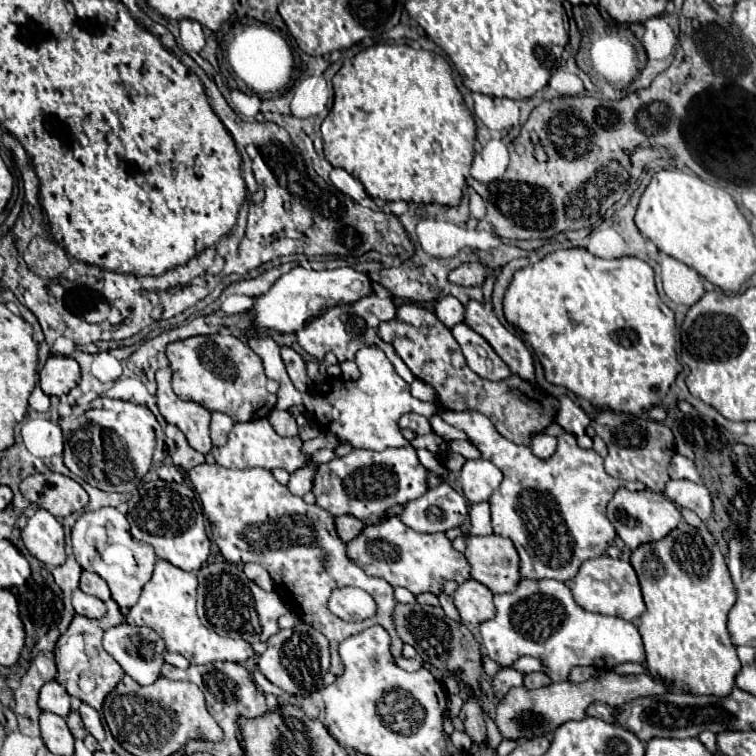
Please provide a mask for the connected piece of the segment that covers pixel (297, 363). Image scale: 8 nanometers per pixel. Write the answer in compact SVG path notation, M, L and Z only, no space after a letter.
M283 345L281 347L281 359L285 361L285 367L287 367L287 373L293 381L293 385L299 391L307 391L311 387L311 379L307 377L307 367L305 367L303 357L295 349L289 349L287 345Z

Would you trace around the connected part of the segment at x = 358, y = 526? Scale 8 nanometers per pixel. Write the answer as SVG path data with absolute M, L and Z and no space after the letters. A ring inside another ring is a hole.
M339 515L335 517L335 529L337 529L337 535L343 539L343 541L351 541L355 539L361 529L363 529L363 521L359 521L357 517L349 517L349 515Z

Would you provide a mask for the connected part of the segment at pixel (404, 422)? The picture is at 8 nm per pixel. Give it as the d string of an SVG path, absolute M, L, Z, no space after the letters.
M407 413L407 415L403 415L403 417L399 419L399 427L407 427L407 429L411 429L411 431L417 433L417 435L433 433L429 419L423 417L423 415L417 415L417 413Z

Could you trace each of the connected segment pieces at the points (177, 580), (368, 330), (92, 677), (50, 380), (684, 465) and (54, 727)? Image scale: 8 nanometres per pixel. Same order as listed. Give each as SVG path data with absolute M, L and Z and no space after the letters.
M157 559L155 573L145 583L139 601L129 609L127 623L147 625L147 627L155 629L165 639L169 653L173 653L173 651L181 653L193 665L205 665L205 663L213 663L213 661L245 663L249 657L255 657L255 651L247 641L219 637L217 633L209 631L197 617L195 599L197 599L195 573L187 573L183 569L177 569L175 565L171 565L165 559Z
M367 295L363 299L359 299L357 303L351 303L351 305L337 305L329 311L325 311L321 317L313 319L305 329L301 329L301 333L297 333L297 339L301 343L301 347L313 355L315 359L323 359L323 355L327 351L333 351L335 357L339 359L339 363L343 361L353 361L355 359L355 353L357 349L365 347L365 345L377 345L391 361L395 373L405 379L407 383L413 383L415 381L415 375L409 371L409 367L401 361L401 357L395 355L393 347L383 343L379 337L377 337L377 327L381 321L391 321L395 317L395 303L389 299L389 297L377 297L377 295Z
M111 599L107 607L107 615L101 619L87 619L81 615L75 615L69 629L59 637L57 649L55 649L55 661L57 661L57 679L67 689L71 697L79 697L83 703L93 705L95 709L101 709L103 699L107 693L115 689L115 685L125 675L121 665L103 649L101 637L109 627L115 627L123 623L123 615L119 611L119 605Z
M51 355L39 371L39 385L47 395L65 395L81 381L79 363L73 357Z
M679 453L673 457L673 461L669 465L669 477L671 479L689 479L689 481L701 483L701 475L699 475L695 463Z
M41 713L41 739L55 755L73 755L73 735L63 717L55 713Z

